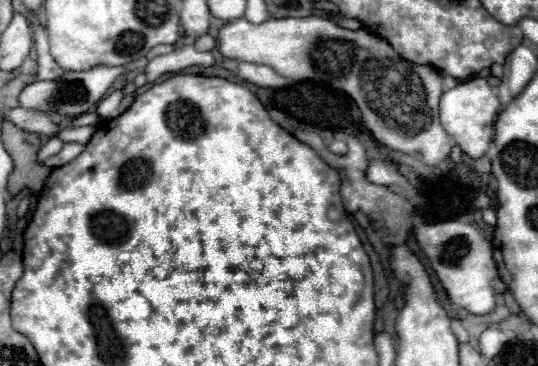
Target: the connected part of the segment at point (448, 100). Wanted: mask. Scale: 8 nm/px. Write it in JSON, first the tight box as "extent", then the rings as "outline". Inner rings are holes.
{"extent":[441,76,499,158],"outline":[[[479,76],[459,82],[455,88],[447,90],[441,96],[441,124],[445,132],[453,138],[453,142],[461,146],[461,150],[469,158],[481,158],[487,152],[489,142],[493,138],[493,124],[497,118],[497,110],[499,110],[497,94],[487,84],[487,80]]]}

